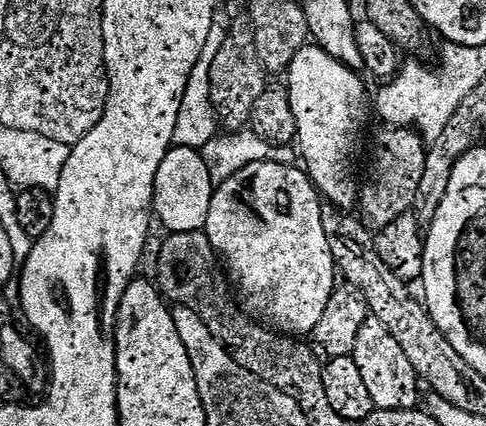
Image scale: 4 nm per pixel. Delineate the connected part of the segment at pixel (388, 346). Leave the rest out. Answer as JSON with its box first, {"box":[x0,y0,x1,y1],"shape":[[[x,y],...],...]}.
{"box":[350,316,420,410],"shape":[[[368,316],[365,324],[361,324],[361,332],[357,332],[357,344],[350,357],[354,358],[365,379],[365,388],[369,388],[376,410],[413,410],[420,405],[419,373],[413,368],[409,356],[405,356],[405,348],[397,344],[393,332],[389,332],[381,320]]]}

